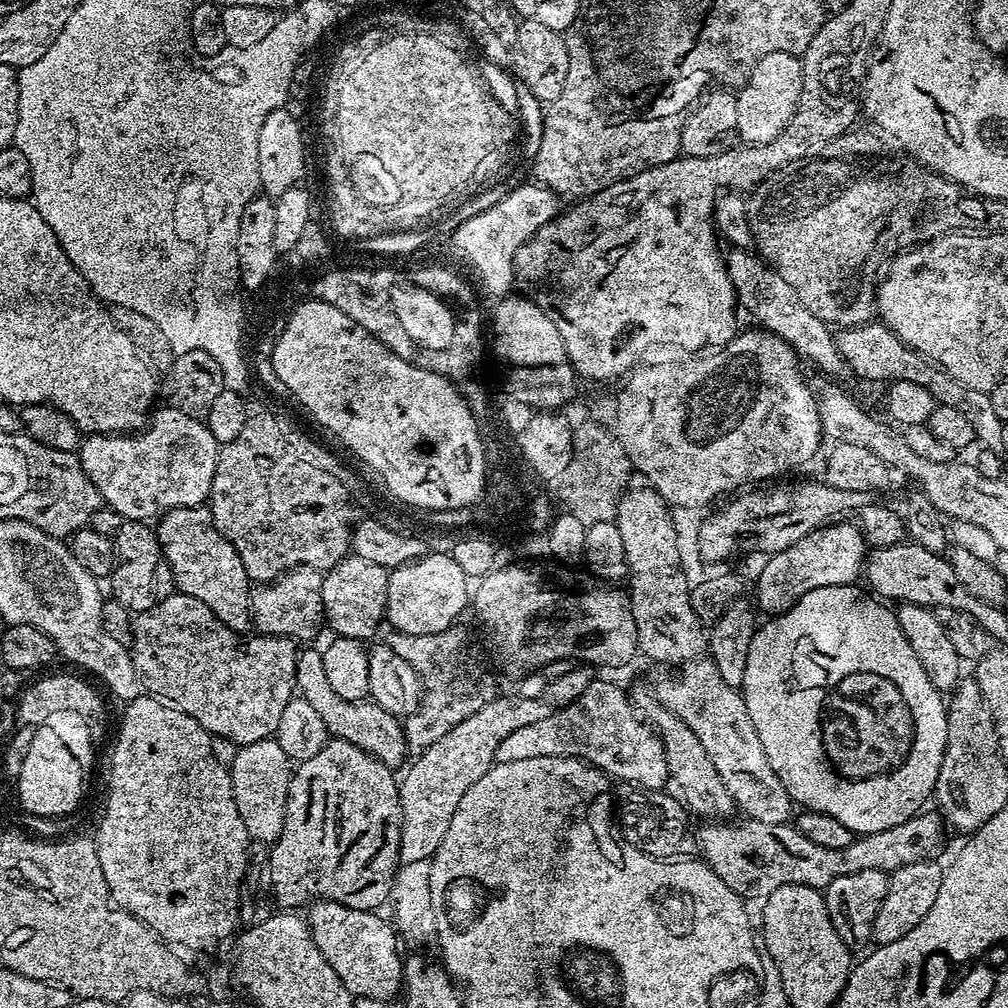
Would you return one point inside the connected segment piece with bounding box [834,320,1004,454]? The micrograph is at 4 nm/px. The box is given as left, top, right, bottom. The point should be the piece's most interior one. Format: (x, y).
(873, 352)

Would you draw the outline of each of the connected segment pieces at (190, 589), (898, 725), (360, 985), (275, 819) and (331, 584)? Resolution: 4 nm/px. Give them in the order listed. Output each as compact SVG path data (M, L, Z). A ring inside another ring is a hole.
M172 508L159 517L154 528L160 552L172 571L173 585L183 595L198 598L230 630L241 634L250 628L250 581L238 558L238 550L218 534L214 526L212 509Z
M843 584L810 590L810 594L802 597L789 612L783 612L780 616L764 622L768 624L761 623L750 642L750 654L746 658L746 678L742 689L746 710L750 710L750 722L754 722L754 730L758 730L762 750L766 750L766 758L770 761L770 770L778 774L782 786L786 786L788 797L801 809L838 818L838 822L842 822L842 826L846 826L853 834L890 830L917 815L927 805L924 804L927 800L929 803L930 797L936 791L938 770L942 766L946 750L948 725L945 697L934 686L934 682L926 678L926 670L922 670L914 650L910 650L910 642L906 642L906 634L902 634L898 626L895 611L887 603L881 602L875 595L861 588L856 584Z
M317 900L308 910L306 919L314 946L322 950L322 958L330 962L334 974L342 978L346 990L350 990L353 997L365 996L392 1002L396 995L401 995L404 960L396 949L398 933L387 919L384 921L379 916L379 911L354 910L333 900Z
M275 738L259 740L237 747L230 771L234 802L238 806L238 814L242 814L242 822L246 822L249 837L253 841L276 840L284 825L284 800L288 796L290 779L288 755L282 750L282 746L278 746Z
M355 554L342 557L333 568L327 569L322 578L322 606L327 627L333 628L336 636L368 642L373 639L376 627L386 620L386 586L389 569L370 562Z

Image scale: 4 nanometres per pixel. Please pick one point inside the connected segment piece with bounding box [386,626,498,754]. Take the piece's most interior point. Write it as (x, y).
(455, 682)

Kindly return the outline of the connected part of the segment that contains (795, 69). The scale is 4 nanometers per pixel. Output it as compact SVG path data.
M781 52L766 54L766 58L756 63L747 82L735 93L738 102L737 137L744 144L765 144L778 138L798 106L803 81L804 65L801 57Z

